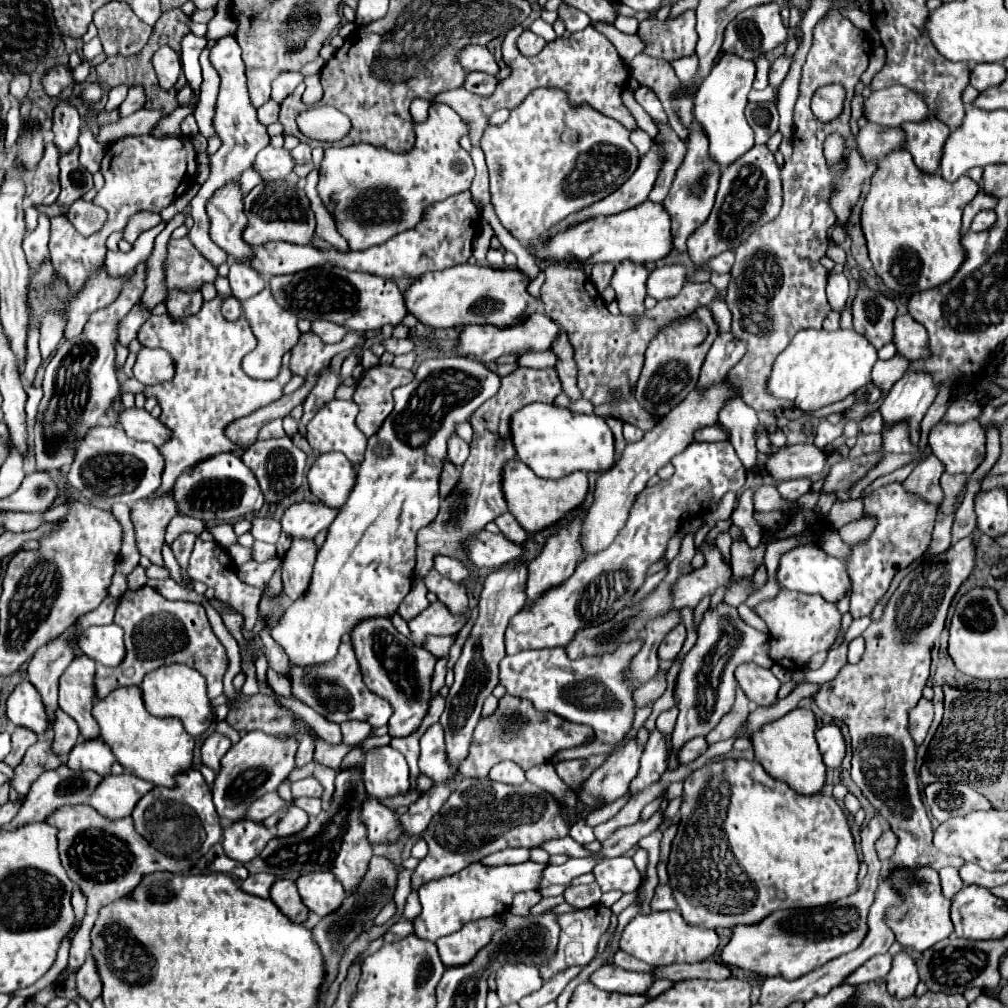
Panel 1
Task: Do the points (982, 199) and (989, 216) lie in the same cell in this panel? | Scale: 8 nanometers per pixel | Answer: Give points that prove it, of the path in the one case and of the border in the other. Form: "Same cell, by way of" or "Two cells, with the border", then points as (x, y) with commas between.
Two cells, with the border (970, 230), (971, 223), (973, 222), (975, 215), (977, 215), (979, 211), (994, 210)

